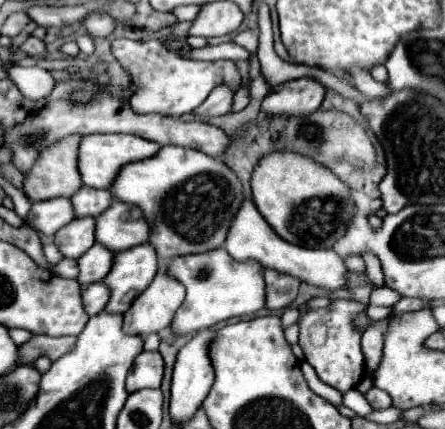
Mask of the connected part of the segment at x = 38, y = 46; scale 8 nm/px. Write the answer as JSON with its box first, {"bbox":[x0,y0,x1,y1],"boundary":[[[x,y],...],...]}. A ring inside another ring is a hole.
{"bbox":[20,36,46,58],"boundary":[[[30,36],[27,41],[20,46],[20,50],[24,50],[28,56],[32,58],[42,58],[46,52],[45,44],[42,40]]]}

